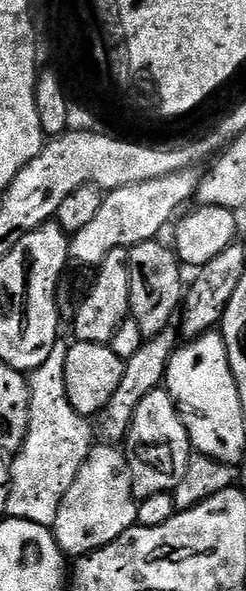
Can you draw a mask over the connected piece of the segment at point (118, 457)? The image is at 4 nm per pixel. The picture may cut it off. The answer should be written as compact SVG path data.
M96 445L90 450L76 481L72 481L72 489L68 489L64 501L60 501L52 528L54 539L67 557L91 555L137 524L138 504L139 500L134 498L130 489L125 450L118 445Z

